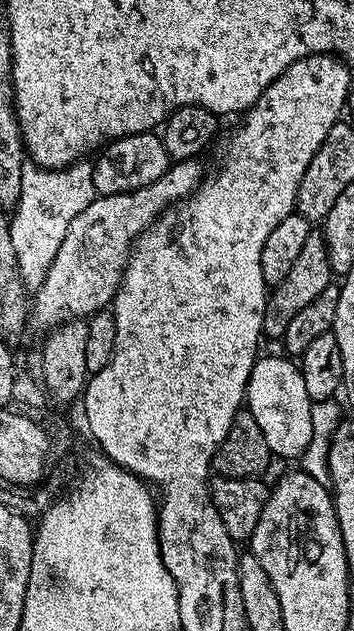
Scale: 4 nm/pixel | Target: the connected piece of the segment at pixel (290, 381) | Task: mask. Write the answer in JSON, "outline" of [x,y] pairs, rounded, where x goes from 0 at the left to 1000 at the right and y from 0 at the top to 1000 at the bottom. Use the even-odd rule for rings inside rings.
{"outline":[[[746,561],[726,569],[692,616],[692,645],[718,659],[720,670],[740,678],[763,719],[780,726],[788,723],[833,731],[862,718],[879,702],[884,640],[842,577],[808,564],[791,564]]]}

